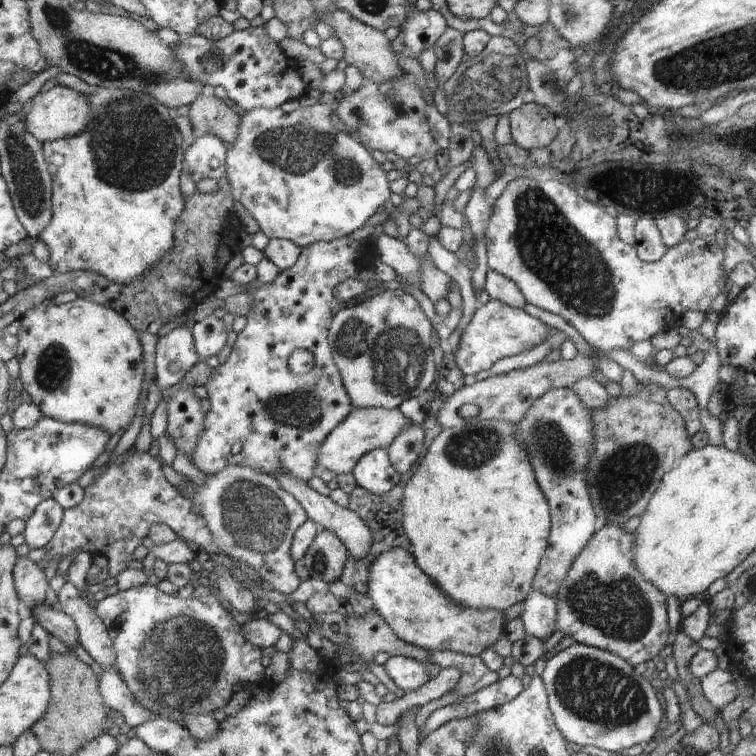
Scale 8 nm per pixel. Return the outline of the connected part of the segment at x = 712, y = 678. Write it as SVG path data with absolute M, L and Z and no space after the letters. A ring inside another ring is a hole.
M714 670L700 679L704 698L719 710L736 698L737 686L729 670Z

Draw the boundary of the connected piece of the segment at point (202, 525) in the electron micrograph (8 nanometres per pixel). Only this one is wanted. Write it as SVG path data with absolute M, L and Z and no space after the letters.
M137 451L132 452L128 458L111 458L108 466L104 466L104 470L100 472L100 476L96 476L96 482L90 484L90 487L84 489L84 500L75 508L64 510L63 520L60 527L56 530L54 537L46 546L46 557L39 562L40 568L46 568L48 560L61 560L64 556L82 550L92 556L101 555L108 560L108 573L106 576L116 577L122 570L127 570L130 562L134 559L134 552L138 546L141 546L142 540L148 537L148 530L154 525L166 524L182 541L190 541L198 544L203 554L222 554L232 562L235 567L240 564L247 565L245 562L233 560L229 554L221 548L216 548L216 544L212 542L212 536L208 530L208 526L196 512L196 508L192 508L192 502L188 502L182 494L180 494L170 482L165 478L162 472L163 463L157 460L155 452L147 454L138 454Z

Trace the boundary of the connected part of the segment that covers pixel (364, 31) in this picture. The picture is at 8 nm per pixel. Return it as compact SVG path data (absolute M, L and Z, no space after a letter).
M340 9L320 16L320 18L318 18L318 23L319 22L324 22L333 28L333 36L338 38L338 40L342 42L342 46L344 46L343 60L346 61L348 65L356 67L362 73L364 80L372 80L372 82L376 82L376 84L382 84L384 80L394 80L396 76L402 74L403 70L398 66L396 54L392 52L390 41L384 33L360 23L348 12Z

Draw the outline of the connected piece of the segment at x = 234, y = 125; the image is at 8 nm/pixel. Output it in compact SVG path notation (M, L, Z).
M200 95L189 106L188 126L193 129L196 138L214 134L229 146L238 138L240 117L223 100Z

